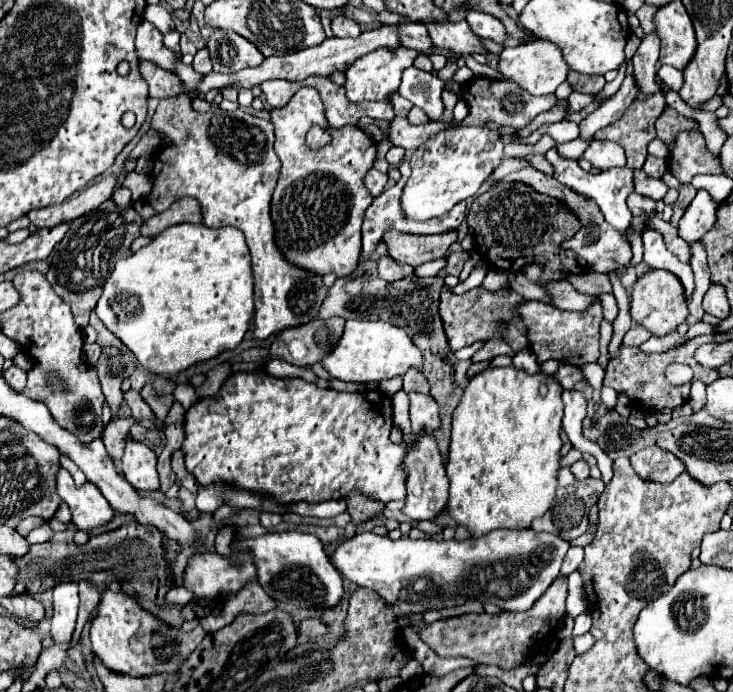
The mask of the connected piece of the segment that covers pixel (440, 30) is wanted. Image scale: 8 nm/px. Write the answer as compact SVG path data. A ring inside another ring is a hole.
M467 21L459 23L425 23L427 31L431 35L433 45L451 49L457 55L467 55L467 53L487 53L487 49L479 43L479 39L473 35L469 29Z

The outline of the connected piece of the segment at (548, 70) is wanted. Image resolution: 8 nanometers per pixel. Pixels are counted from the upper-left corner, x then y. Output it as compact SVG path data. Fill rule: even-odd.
M539 39L533 43L521 43L517 47L505 47L499 55L497 71L505 79L509 79L509 81L517 83L519 87L523 87L525 91L529 91L531 95L547 95L547 93L555 93L555 89L565 81L569 67L563 61L563 55L555 43Z

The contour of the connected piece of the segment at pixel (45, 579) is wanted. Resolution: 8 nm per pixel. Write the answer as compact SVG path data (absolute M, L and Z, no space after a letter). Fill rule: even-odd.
M131 519L119 529L105 531L101 535L91 537L85 545L77 543L35 543L29 547L29 553L23 559L13 559L17 567L17 581L25 583L27 593L39 595L43 591L53 589L59 583L81 579L89 585L113 583L119 581L127 595L135 595L137 603L155 615L161 621L167 621L169 627L179 629L183 619L179 615L179 605L165 605L165 593L171 587L171 573L163 561L161 535L155 527L143 527Z

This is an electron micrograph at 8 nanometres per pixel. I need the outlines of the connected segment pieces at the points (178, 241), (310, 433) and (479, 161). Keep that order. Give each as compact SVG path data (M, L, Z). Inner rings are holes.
M203 223L167 227L153 237L147 247L117 261L95 313L103 325L131 349L141 367L155 375L173 375L197 361L217 357L225 349L235 349L253 317L253 275L245 235L237 227L209 229Z
M251 371L251 373L233 373L221 389L213 397L203 397L199 399L185 415L185 441L183 441L183 453L185 453L185 467L189 473L195 475L199 485L211 485L215 481L227 481L231 485L237 485L241 489L251 489L259 491L265 495L271 495L283 503L291 501L329 501L329 499L345 499L351 491L359 491L365 497L377 499L377 501L391 501L391 499L403 499L405 497L405 471L401 469L401 461L405 455L403 445L395 445L389 439L389 433L393 429L393 405L391 399L385 393L339 393L335 389L321 389L315 383L307 383L303 379L293 379L293 377L273 377L267 375L265 371Z
M487 127L447 129L433 135L411 157L411 177L401 195L403 215L411 221L427 221L441 217L459 201L473 197L479 185L499 165L503 157L503 143L499 135Z

